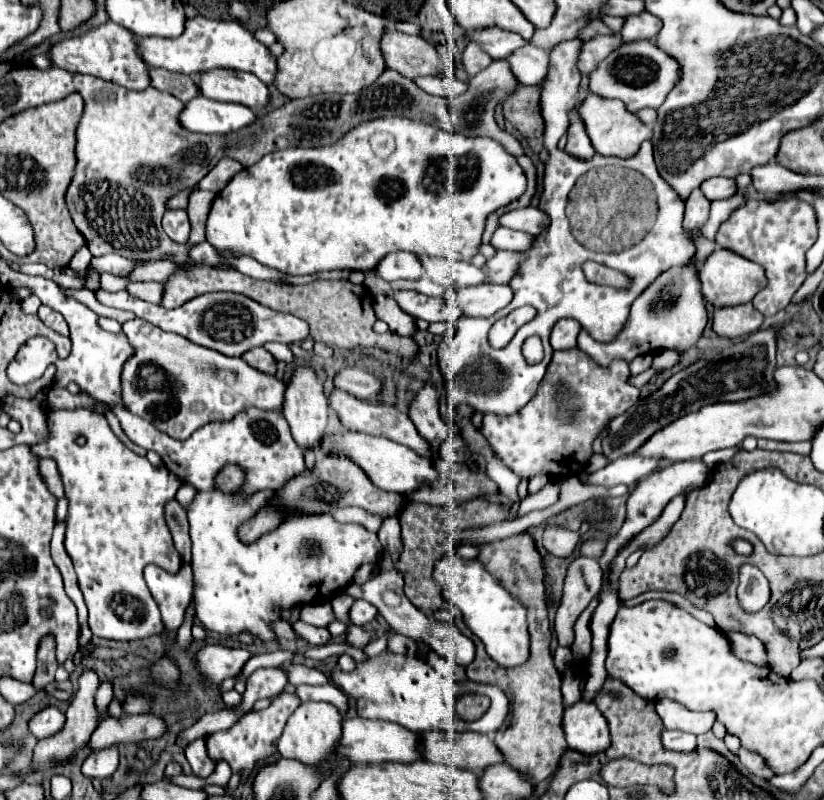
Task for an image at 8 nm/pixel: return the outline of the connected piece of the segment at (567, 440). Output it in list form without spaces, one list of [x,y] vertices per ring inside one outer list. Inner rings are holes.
[[[580,348],[554,352],[548,372],[530,404],[512,416],[496,416],[492,412],[484,414],[480,432],[486,436],[494,452],[506,462],[506,466],[510,466],[520,478],[532,478],[540,472],[552,478],[578,474],[592,456],[592,442],[604,424],[636,404],[640,390],[626,384],[628,376],[630,370],[626,360],[614,360],[608,366],[600,366]],[[564,396],[574,402],[574,408],[562,404]],[[570,458],[572,468],[554,468]]]

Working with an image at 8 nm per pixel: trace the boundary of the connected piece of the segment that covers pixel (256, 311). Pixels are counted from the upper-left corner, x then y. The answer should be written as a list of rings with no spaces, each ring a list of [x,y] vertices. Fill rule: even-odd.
[[[96,290],[96,300],[106,304],[106,306],[114,306],[120,310],[130,310],[134,312],[138,318],[152,322],[154,326],[168,330],[168,332],[176,332],[188,340],[192,340],[194,344],[200,344],[204,348],[212,348],[224,356],[242,356],[244,352],[248,352],[254,346],[264,346],[266,342],[282,342],[282,344],[290,344],[290,342],[302,342],[308,338],[310,328],[302,318],[296,318],[292,314],[282,314],[276,310],[270,310],[258,302],[254,302],[252,298],[246,298],[242,294],[232,294],[232,292],[212,292],[212,294],[202,294],[186,304],[182,304],[180,308],[174,310],[164,310],[160,304],[148,304],[142,302],[138,298],[132,298],[126,290],[122,292],[104,292],[104,290]],[[220,304],[232,304],[236,306],[234,312],[230,312],[232,316],[220,312],[220,314],[212,314],[212,310]]]

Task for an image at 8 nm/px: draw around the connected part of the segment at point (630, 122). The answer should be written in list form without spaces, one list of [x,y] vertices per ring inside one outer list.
[[[588,94],[578,106],[578,116],[584,122],[584,128],[588,132],[594,150],[602,156],[630,158],[638,152],[640,144],[652,136],[652,130],[644,126],[636,114],[630,114],[620,100],[608,100],[596,94]]]

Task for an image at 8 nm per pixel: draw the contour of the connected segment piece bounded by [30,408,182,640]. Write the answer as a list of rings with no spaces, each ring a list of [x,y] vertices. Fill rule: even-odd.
[[[90,408],[76,410],[48,410],[48,440],[44,444],[32,444],[32,454],[40,458],[56,460],[64,494],[68,500],[66,518],[66,552],[74,562],[78,574],[78,586],[88,606],[88,626],[94,636],[110,640],[140,640],[146,636],[162,634],[164,626],[160,610],[148,592],[144,582],[146,564],[156,564],[170,574],[176,574],[182,566],[180,554],[172,544],[172,536],[164,522],[164,504],[174,498],[180,488],[180,480],[172,476],[164,466],[154,468],[148,458],[134,454],[126,448],[110,430],[104,416],[94,414]],[[76,436],[84,436],[84,444],[76,444]]]

